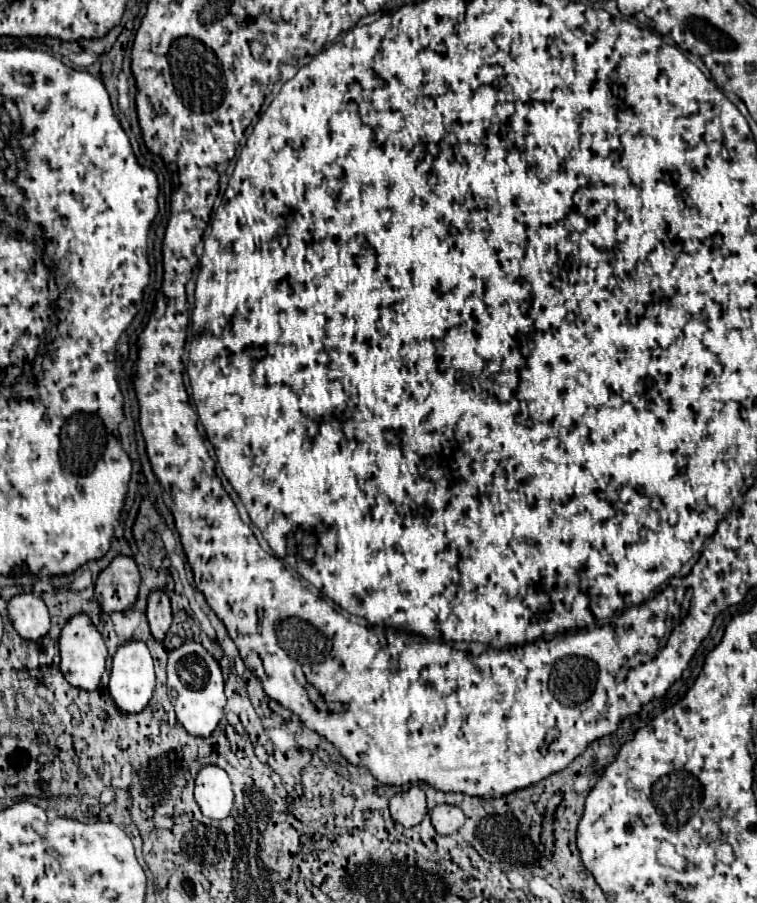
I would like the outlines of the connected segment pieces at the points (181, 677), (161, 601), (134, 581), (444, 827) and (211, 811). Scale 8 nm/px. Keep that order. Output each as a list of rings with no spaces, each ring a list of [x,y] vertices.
[[[185,640],[179,648],[171,650],[167,662],[167,688],[177,720],[189,734],[205,738],[217,728],[225,706],[223,674],[217,660],[199,642]]]
[[[153,590],[147,598],[147,620],[151,626],[151,634],[157,642],[161,642],[171,626],[171,606],[169,596],[163,590]]]
[[[115,556],[111,564],[97,576],[95,594],[105,614],[127,610],[139,592],[139,570],[131,556]]]
[[[437,804],[431,812],[431,820],[433,820],[433,826],[439,834],[453,834],[457,832],[463,822],[465,822],[465,814],[459,806],[453,806],[453,804]]]
[[[207,764],[195,778],[195,800],[209,818],[227,818],[233,806],[233,790],[227,772],[215,764]]]

